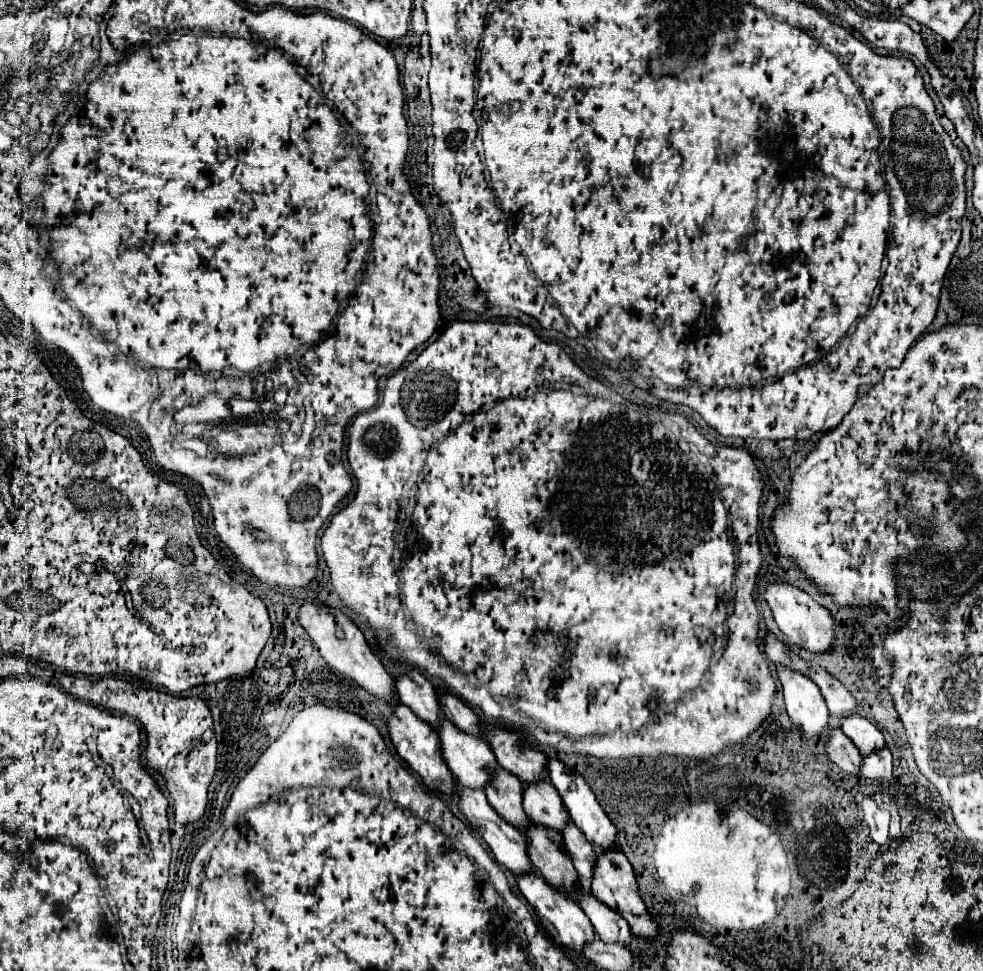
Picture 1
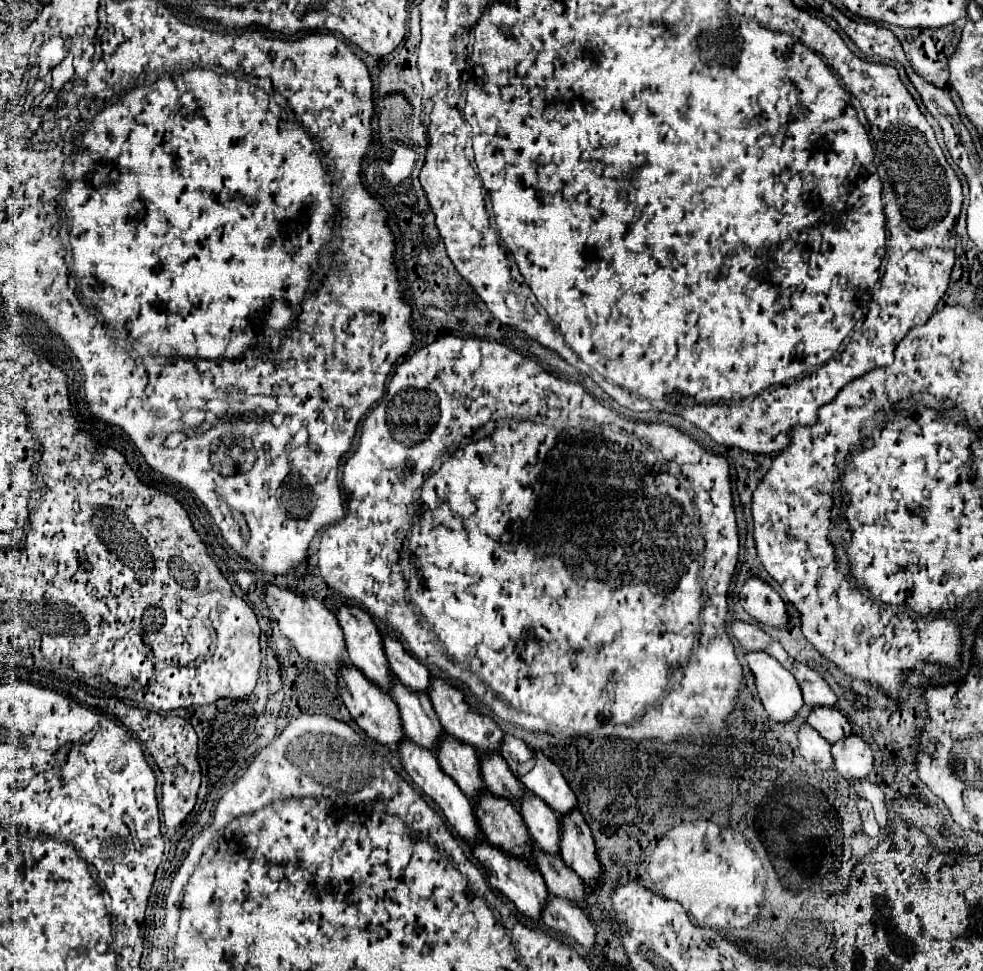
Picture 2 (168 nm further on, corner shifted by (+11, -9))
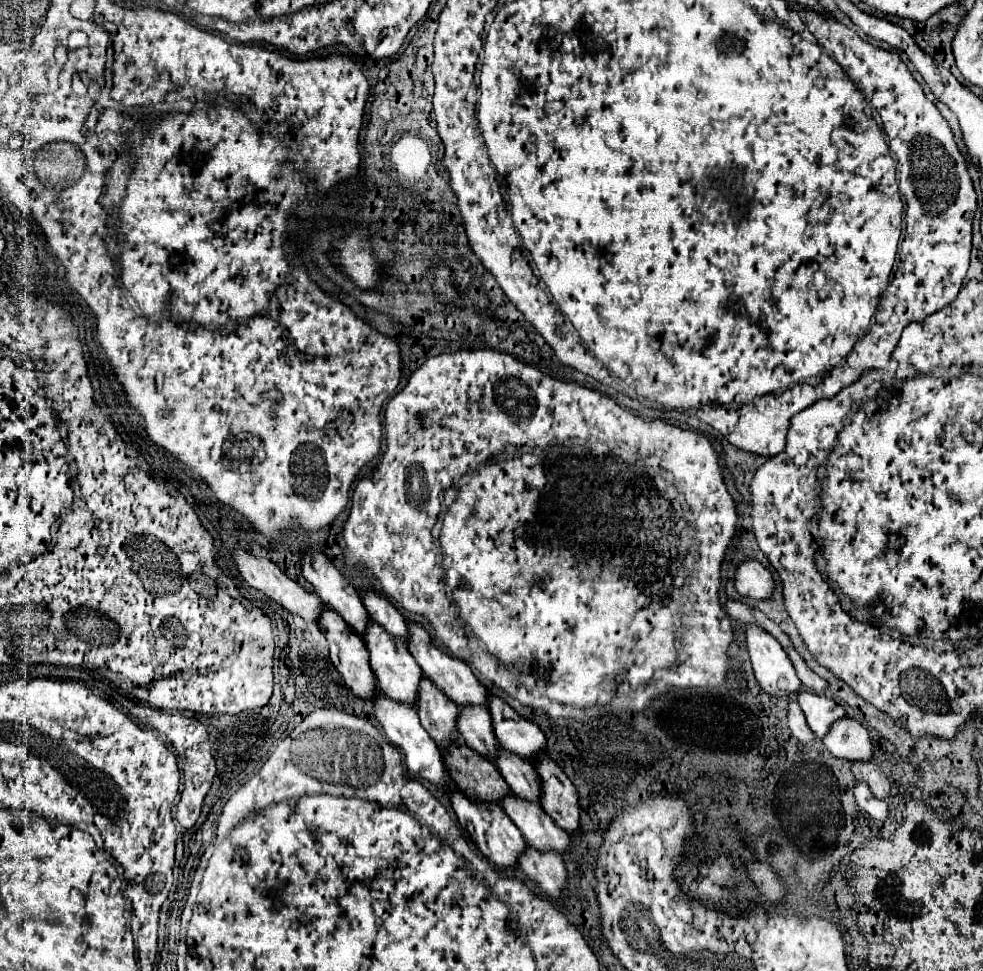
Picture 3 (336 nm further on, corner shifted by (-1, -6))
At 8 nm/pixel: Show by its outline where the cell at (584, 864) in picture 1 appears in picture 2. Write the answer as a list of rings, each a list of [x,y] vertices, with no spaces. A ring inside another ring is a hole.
[[[532,792],[522,796],[522,802],[518,804],[520,816],[524,816],[524,824],[528,826],[528,832],[532,840],[544,848],[550,854],[558,854],[558,842],[560,842],[560,820],[544,800],[534,796]]]

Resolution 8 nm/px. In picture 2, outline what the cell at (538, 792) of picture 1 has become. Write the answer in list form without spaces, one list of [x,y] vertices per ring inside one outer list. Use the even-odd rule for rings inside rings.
[[[492,752],[492,756],[480,756],[480,768],[484,768],[484,786],[492,794],[508,798],[514,804],[520,802],[520,796],[524,794],[524,786],[516,780],[506,760],[498,752]]]

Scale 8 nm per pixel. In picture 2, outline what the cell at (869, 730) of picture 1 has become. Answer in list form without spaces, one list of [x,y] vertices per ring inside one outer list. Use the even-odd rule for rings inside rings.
[[[814,708],[808,714],[808,724],[816,732],[820,732],[820,736],[824,736],[830,744],[852,734],[850,722],[836,708]]]

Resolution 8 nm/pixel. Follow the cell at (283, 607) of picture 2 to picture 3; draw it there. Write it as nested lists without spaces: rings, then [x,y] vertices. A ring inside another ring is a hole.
[[[234,551],[234,561],[236,561],[236,565],[238,565],[238,571],[240,571],[242,579],[244,579],[248,585],[260,589],[260,591],[262,591],[264,595],[268,595],[272,601],[280,603],[286,611],[300,615],[300,617],[306,619],[308,623],[314,623],[314,625],[320,623],[322,613],[328,609],[328,605],[326,605],[316,593],[306,591],[298,581],[290,579],[276,563],[272,563],[270,559],[258,559],[258,557],[254,557],[254,555],[246,553],[246,551]]]

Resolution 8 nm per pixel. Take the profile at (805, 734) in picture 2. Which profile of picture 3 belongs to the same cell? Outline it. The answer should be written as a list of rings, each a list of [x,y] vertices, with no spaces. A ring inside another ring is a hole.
[[[790,703],[790,707],[788,707],[788,725],[792,729],[792,735],[800,743],[804,743],[804,745],[814,745],[816,743],[816,735],[808,727],[806,717],[804,717],[802,709],[798,707],[798,703]]]

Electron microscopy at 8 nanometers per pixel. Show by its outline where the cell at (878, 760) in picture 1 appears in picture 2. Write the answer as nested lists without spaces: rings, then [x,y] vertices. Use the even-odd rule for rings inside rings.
[[[856,734],[848,736],[848,740],[840,740],[840,744],[832,744],[830,748],[832,758],[836,760],[836,770],[844,778],[866,778],[868,772],[872,770],[874,756],[870,746]]]

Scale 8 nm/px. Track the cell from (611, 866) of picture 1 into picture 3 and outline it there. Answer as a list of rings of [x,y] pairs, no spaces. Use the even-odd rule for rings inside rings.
[[[546,755],[536,761],[536,771],[540,771],[540,779],[544,785],[542,809],[566,833],[570,833],[570,835],[580,833],[582,831],[580,801],[578,801],[578,793],[576,793],[574,783]]]

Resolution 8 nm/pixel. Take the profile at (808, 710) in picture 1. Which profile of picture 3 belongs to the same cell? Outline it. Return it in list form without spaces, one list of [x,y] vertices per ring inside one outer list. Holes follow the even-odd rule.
[[[756,625],[746,627],[746,645],[754,675],[768,695],[784,699],[800,691],[802,683],[792,661],[788,659],[782,645],[768,631]]]

